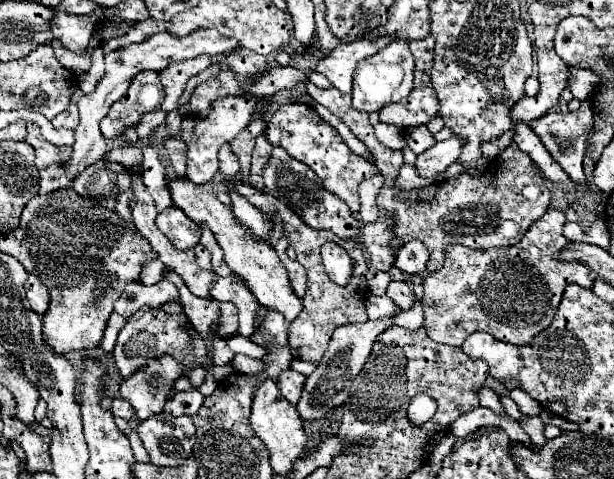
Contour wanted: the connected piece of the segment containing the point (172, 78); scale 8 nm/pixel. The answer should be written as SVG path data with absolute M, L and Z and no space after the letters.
M197 56L197 58L185 60L185 62L175 62L173 66L167 66L165 70L159 72L159 80L165 86L165 100L161 104L161 110L165 114L179 108L179 98L181 98L181 94L185 90L187 80L193 74L203 72L209 64L211 64L209 56Z

